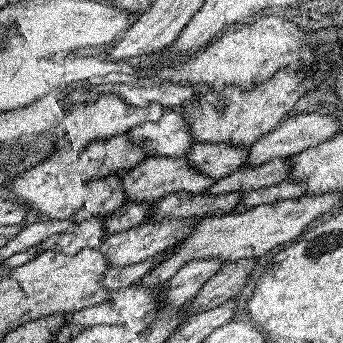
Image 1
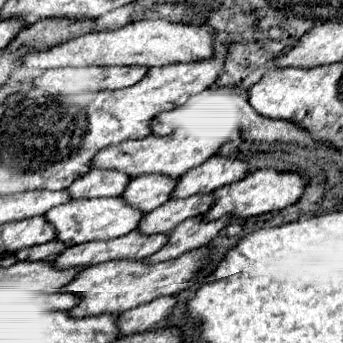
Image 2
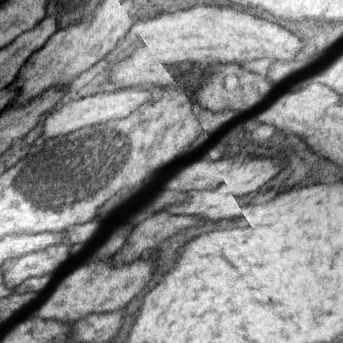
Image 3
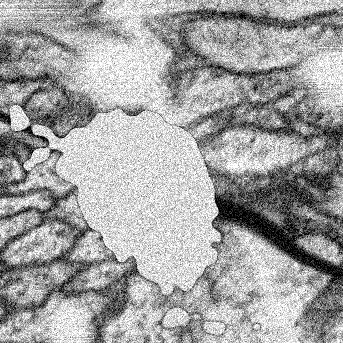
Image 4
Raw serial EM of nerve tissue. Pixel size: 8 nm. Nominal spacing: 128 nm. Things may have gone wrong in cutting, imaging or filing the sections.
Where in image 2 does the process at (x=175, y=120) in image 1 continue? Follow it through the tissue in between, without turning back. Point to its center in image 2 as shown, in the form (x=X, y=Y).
(x=99, y=184)

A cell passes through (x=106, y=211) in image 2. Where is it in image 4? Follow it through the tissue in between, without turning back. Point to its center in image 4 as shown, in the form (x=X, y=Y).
(x=51, y=241)

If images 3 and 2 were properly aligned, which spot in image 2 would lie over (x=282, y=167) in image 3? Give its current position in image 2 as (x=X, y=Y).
(x=275, y=199)

